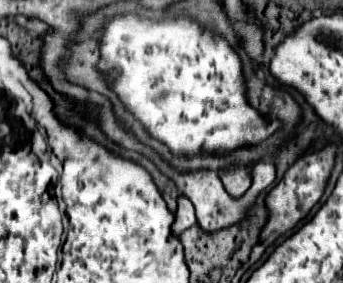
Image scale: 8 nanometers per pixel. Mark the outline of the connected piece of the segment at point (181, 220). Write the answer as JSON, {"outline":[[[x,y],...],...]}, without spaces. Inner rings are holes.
{"outline":[[[186,196],[178,198],[178,210],[176,210],[176,220],[172,224],[172,234],[180,236],[184,230],[192,228],[196,224],[196,216],[194,216],[194,206],[190,204],[190,200],[186,200]]]}

